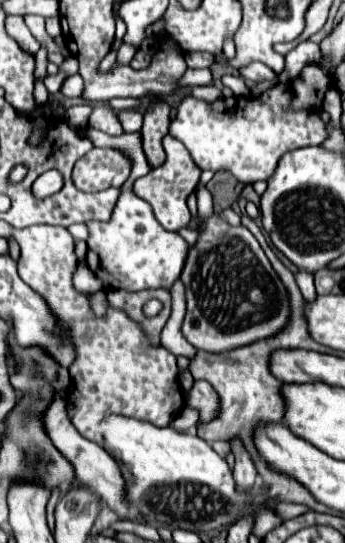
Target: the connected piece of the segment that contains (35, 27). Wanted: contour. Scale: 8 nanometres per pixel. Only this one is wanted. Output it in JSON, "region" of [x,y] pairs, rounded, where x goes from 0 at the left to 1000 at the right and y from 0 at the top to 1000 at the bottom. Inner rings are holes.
{"region":[[[70,29],[70,41],[87,52],[87,59],[99,63],[99,70],[110,70],[122,81],[139,85],[142,98],[177,98],[186,105],[200,103],[200,94],[191,85],[162,85],[157,74],[133,63],[133,55],[128,55],[128,33],[122,29]]]}

